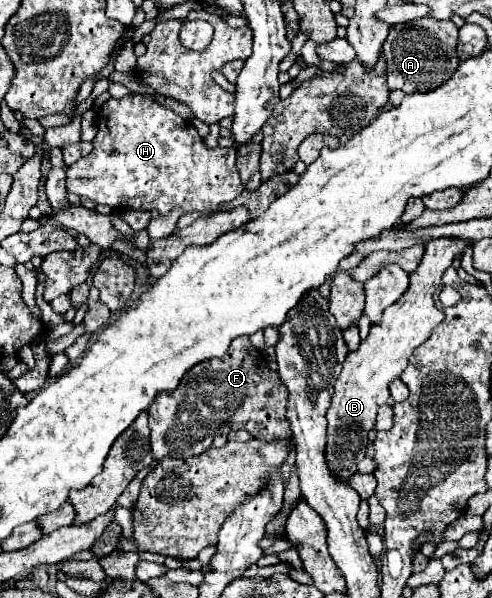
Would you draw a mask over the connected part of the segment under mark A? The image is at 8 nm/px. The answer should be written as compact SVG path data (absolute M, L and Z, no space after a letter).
M416 18L414 22L392 26L388 32L388 38L382 46L382 54L386 58L386 80L390 90L402 90L404 94L416 94L416 92L430 92L442 86L460 66L460 60L456 56L456 40L458 40L458 28L452 20L434 20L434 18Z

